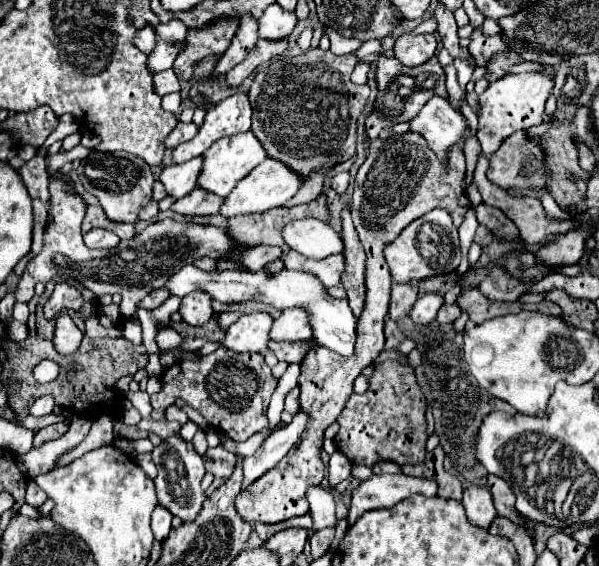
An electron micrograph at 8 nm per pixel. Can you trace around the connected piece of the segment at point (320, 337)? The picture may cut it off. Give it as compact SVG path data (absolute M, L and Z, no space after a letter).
M185 265L181 271L177 271L169 281L167 287L171 295L175 297L185 297L195 289L203 289L211 295L211 299L217 299L221 303L229 301L261 301L267 303L275 309L287 309L287 307L303 307L311 315L311 327L313 327L313 339L327 347L333 349L335 353L343 357L351 357L353 345L355 345L355 327L357 327L357 317L353 315L347 299L333 299L327 295L325 287L319 283L317 277L309 273L299 273L299 271L281 271L273 277L265 269L251 273L251 271L201 271L195 265Z

